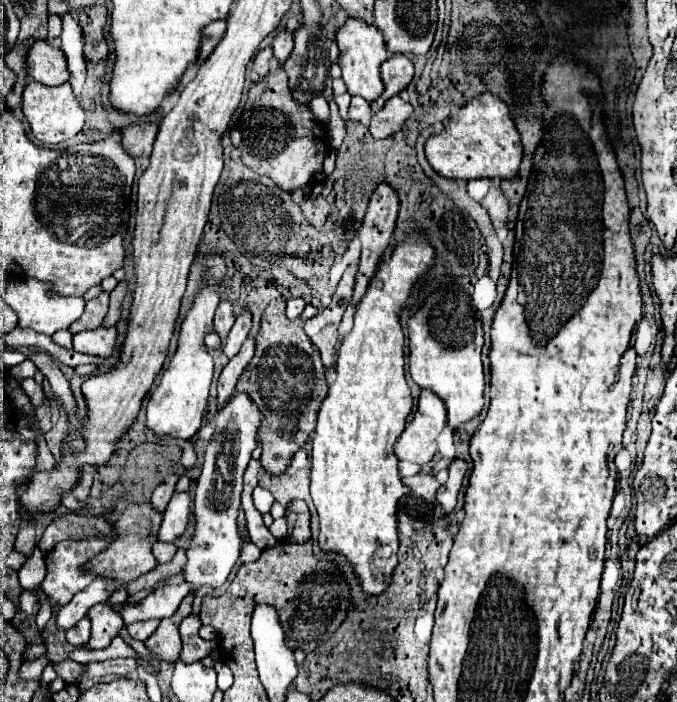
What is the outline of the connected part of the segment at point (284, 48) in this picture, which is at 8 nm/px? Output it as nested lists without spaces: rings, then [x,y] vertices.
[[[288,30],[280,32],[280,34],[274,38],[274,42],[272,42],[274,56],[276,56],[280,62],[284,62],[284,60],[290,56],[292,46],[294,46],[294,42],[292,42],[292,34],[290,34]]]

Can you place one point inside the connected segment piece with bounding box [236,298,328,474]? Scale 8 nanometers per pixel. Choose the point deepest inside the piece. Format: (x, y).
(285, 378)

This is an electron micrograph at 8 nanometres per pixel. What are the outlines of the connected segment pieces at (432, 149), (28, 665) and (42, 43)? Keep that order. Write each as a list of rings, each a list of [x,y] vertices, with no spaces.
[[[480,94],[450,118],[442,134],[426,142],[426,158],[432,168],[454,180],[474,178],[514,178],[522,160],[520,134],[510,118],[506,102],[494,94]]]
[[[40,656],[36,660],[30,660],[30,662],[24,662],[20,666],[20,678],[32,678],[32,680],[40,680],[42,676],[42,670],[44,666],[48,664],[48,658],[46,656]]]
[[[36,40],[26,56],[28,74],[44,86],[60,86],[68,80],[66,56],[60,48],[50,46],[46,40]]]

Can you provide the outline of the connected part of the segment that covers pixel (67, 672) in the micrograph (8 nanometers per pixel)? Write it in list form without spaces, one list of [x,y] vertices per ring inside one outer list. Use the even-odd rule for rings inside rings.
[[[64,660],[56,664],[56,672],[62,680],[66,680],[66,684],[72,684],[72,680],[76,680],[80,674],[84,674],[84,664],[78,664],[74,660]]]

